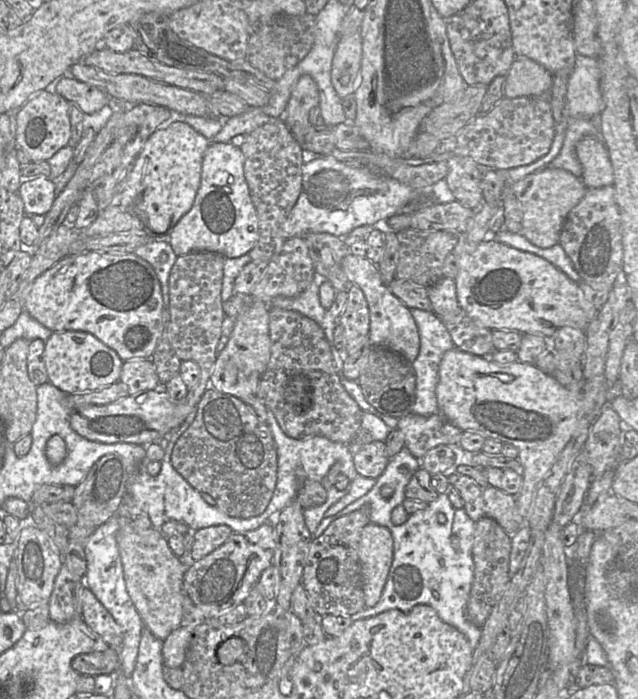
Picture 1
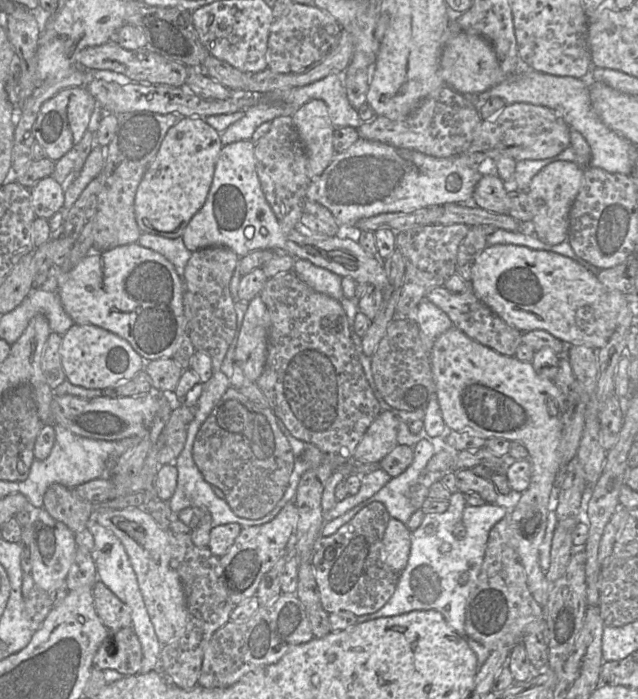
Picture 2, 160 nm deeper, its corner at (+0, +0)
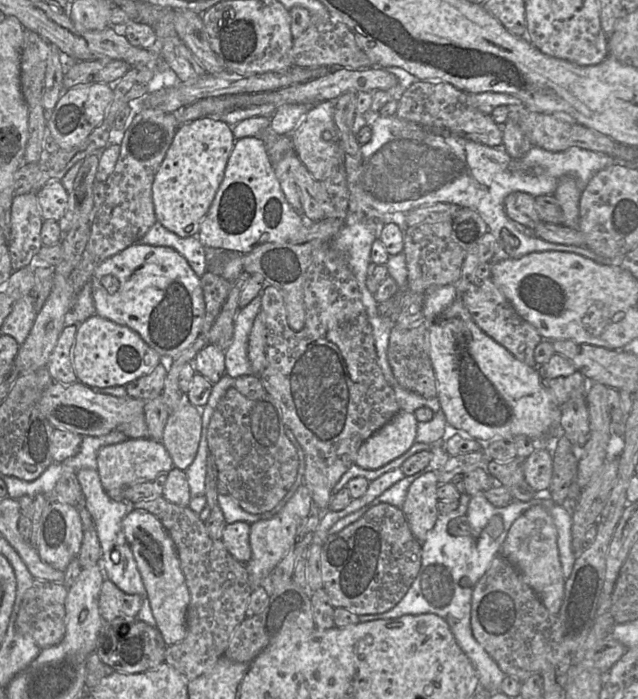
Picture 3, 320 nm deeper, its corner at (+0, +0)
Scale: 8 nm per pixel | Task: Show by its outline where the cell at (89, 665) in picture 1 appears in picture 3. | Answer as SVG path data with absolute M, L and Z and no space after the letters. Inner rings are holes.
M135 616L104 621L97 639L96 653L112 670L125 674L137 674L163 663L166 648L167 645L159 630Z

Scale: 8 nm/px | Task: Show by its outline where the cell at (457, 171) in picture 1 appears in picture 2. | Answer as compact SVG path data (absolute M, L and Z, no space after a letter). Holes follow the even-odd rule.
M495 174L483 175L477 183L471 203L497 214L508 214L509 199L503 181Z

